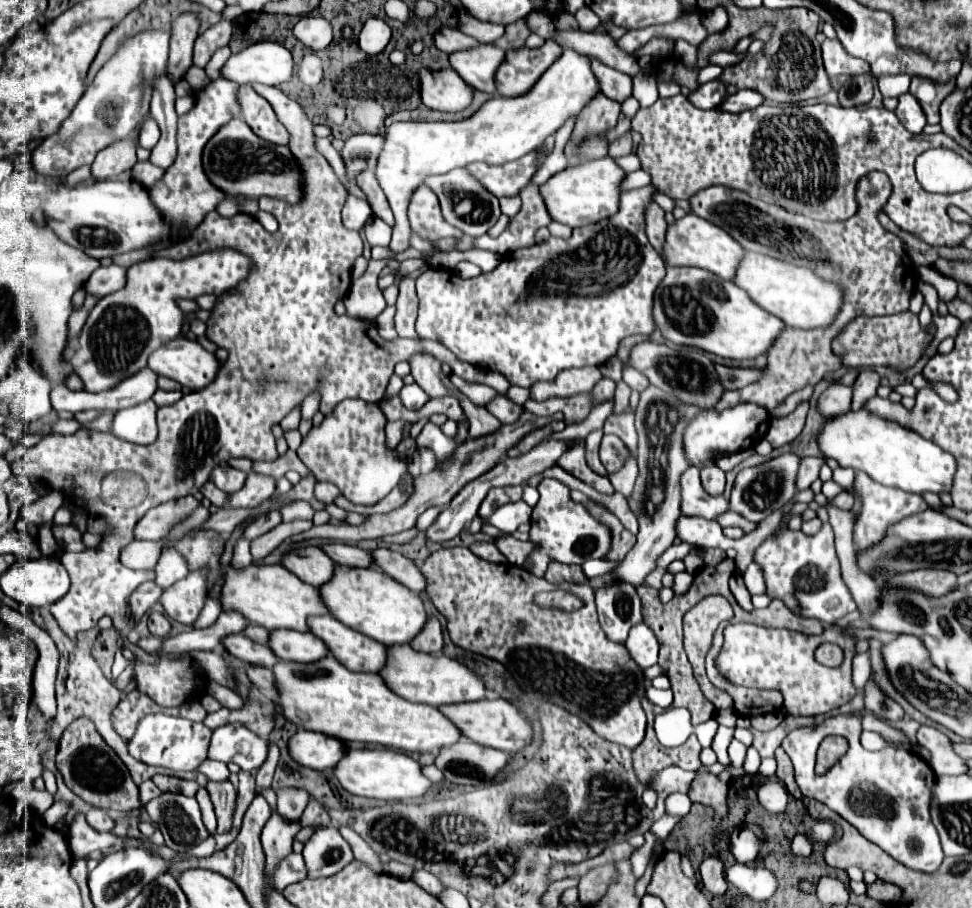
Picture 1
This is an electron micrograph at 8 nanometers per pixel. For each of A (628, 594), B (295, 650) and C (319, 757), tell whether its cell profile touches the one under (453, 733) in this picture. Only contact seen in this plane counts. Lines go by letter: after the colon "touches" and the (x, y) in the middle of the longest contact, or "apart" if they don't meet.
A: apart
B: touches (305, 662)
C: touches (323, 733)

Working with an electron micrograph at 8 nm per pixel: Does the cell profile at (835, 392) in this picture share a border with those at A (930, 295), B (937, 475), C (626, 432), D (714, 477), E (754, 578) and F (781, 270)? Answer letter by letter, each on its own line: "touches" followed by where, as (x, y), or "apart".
A: apart
B: touches (838, 415)
C: apart
D: apart
E: apart
F: apart

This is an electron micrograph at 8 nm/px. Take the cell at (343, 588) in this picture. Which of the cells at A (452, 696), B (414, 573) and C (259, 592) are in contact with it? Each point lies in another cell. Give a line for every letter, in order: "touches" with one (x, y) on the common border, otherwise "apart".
A: touches (399, 644)
B: touches (398, 581)
C: touches (325, 602)

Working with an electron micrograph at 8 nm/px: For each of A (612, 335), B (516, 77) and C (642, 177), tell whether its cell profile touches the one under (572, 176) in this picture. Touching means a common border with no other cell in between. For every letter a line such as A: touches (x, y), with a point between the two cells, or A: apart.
A: touches (603, 218)
B: apart
C: touches (623, 182)

